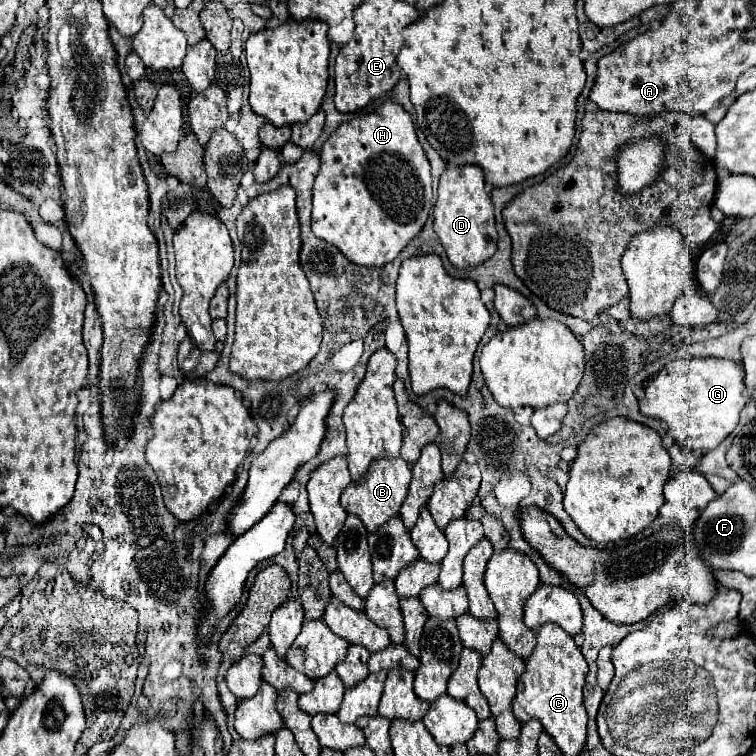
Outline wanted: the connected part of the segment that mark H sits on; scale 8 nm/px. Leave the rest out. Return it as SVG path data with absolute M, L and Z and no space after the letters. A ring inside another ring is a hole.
M389 98L377 110L361 114L361 116L355 116L349 122L343 122L327 138L327 142L323 144L319 156L321 156L321 166L319 166L315 184L313 184L313 216L311 216L311 230L313 230L313 234L317 238L323 238L325 242L337 246L355 264L361 264L361 266L385 266L385 264L393 262L397 258L397 254L409 244L409 240L413 240L419 234L419 230L423 228L423 224L425 224L425 220L429 216L429 210L431 210L431 196L433 196L431 194L431 166L429 166L429 160L425 156L423 146L417 140L417 132L415 132L415 126L413 126L413 120L411 120L409 112L405 112L401 104L397 104L395 100Z

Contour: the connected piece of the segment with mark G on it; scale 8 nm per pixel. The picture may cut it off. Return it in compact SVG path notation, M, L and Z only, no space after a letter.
M683 358L669 362L655 378L651 378L645 386L645 398L639 402L641 414L649 418L657 418L667 426L667 434L685 448L701 450L703 454L717 448L737 426L739 412L745 406L743 394L743 368L731 360L717 358Z

